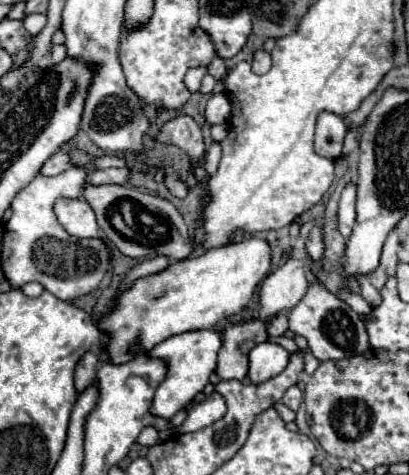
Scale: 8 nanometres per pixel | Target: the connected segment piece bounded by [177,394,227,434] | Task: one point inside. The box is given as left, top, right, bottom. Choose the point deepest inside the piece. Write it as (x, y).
(213, 408)

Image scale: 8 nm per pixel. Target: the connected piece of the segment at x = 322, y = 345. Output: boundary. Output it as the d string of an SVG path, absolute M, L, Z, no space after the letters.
M321 282L309 284L307 296L289 312L289 328L297 334L303 336L309 344L311 354L319 360L343 360L351 356L365 354L371 350L369 344L369 334L365 328L365 322L359 318L357 312L351 310L351 306L337 296L333 296Z

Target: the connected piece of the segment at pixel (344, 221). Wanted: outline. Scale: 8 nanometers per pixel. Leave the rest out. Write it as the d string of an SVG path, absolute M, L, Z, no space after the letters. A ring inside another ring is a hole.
M347 184L339 200L339 232L349 238L355 224L355 184Z

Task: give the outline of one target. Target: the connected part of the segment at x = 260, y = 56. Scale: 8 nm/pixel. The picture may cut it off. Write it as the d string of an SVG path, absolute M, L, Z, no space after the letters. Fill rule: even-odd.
M263 48L257 50L255 56L253 56L253 62L251 62L251 64L253 64L253 72L259 72L259 74L267 72L267 70L271 68L271 54L265 52Z

